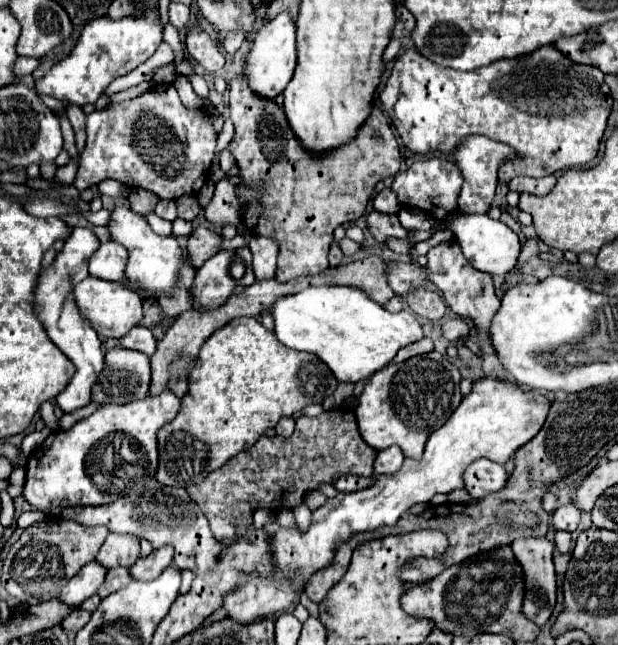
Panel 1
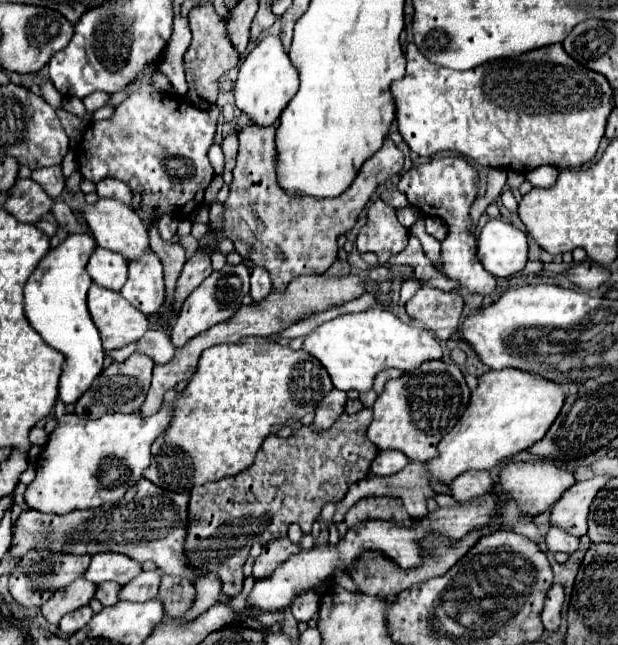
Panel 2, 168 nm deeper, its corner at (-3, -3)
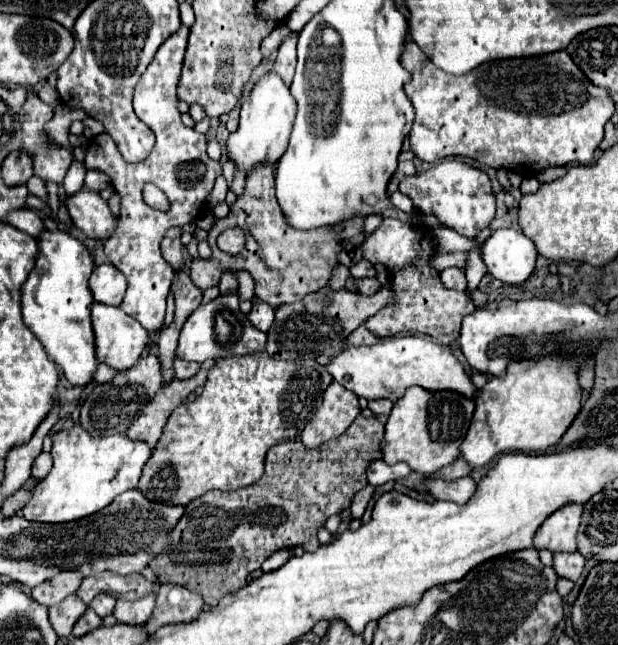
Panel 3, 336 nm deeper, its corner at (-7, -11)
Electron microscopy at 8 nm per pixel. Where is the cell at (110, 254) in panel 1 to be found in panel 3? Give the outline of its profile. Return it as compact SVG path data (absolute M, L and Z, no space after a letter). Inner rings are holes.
M99 264L89 278L89 286L97 302L119 306L125 296L127 280L117 268L113 268L113 264Z

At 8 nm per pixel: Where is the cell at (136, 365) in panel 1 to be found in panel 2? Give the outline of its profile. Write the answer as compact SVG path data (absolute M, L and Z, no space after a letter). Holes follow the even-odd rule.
M133 354L123 364L107 366L97 376L97 380L93 380L91 388L81 396L81 400L75 402L75 414L81 418L87 418L87 420L97 420L105 414L113 414L113 412L121 412L121 414L139 412L139 408L145 400L145 394L151 386L153 366L155 366L155 362L145 354Z

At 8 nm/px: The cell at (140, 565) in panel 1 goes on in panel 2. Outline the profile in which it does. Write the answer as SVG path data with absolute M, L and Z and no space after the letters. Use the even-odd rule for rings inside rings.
M159 570L141 572L135 580L131 580L129 584L125 584L125 586L121 588L119 600L129 600L129 602L151 600L151 598L155 598L157 592L159 592L159 580L161 580Z

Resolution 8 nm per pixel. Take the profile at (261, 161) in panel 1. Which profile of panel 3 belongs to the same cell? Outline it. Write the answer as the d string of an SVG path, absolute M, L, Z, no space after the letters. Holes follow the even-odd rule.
M265 162L265 164L257 164L249 174L247 174L247 184L243 188L243 194L237 196L237 200L231 206L231 212L227 218L219 220L209 236L207 242L211 246L211 258L193 258L191 264L191 278L193 282L201 288L207 290L209 286L217 286L219 284L219 276L223 270L239 270L239 268L249 268L239 264L239 258L233 258L233 266L231 266L231 258L225 258L225 252L221 252L215 244L217 236L229 228L229 226L241 226L243 230L249 232L251 238L257 240L259 248L261 248L261 258L265 264L265 272L253 272L253 280L255 280L255 294L257 298L269 302L273 308L281 306L281 304L289 304L289 302L297 302L301 300L305 294L315 292L323 286L329 284L331 272L333 268L339 264L339 254L341 254L341 240L337 238L337 230L335 226L321 226L315 230L297 230L293 226L289 226L277 198L275 198L275 164Z

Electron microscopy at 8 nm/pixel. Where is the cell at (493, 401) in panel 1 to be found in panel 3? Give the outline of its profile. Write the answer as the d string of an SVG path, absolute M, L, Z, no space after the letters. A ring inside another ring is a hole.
M527 360L521 364L509 364L507 374L501 378L491 378L483 390L475 396L475 414L469 426L469 432L459 446L459 458L463 458L471 470L479 470L491 460L497 460L505 452L523 452L523 454L541 454L549 446L555 446L573 418L581 408L581 388L577 384L577 368L561 364L561 360Z

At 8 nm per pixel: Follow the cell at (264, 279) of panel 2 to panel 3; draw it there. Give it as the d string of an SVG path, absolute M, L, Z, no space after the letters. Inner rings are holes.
M257 302L247 316L249 316L249 320L253 322L253 326L255 326L257 330L267 332L267 330L271 328L273 320L275 320L275 310L273 310L267 302Z

